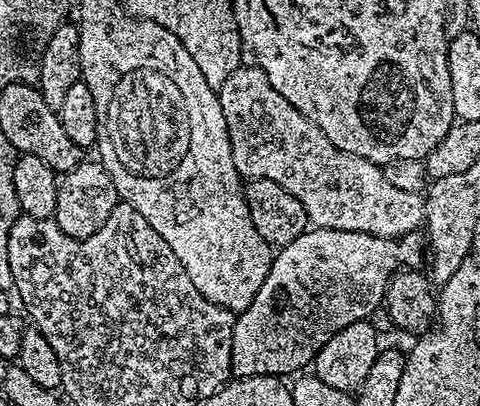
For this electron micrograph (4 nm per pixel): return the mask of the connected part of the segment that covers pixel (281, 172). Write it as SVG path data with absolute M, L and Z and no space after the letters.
M250 68L235 69L217 90L240 178L264 177L281 183L305 207L308 222L320 229L398 239L424 224L422 192L393 187L380 166L333 147L314 123L271 86L263 69Z

